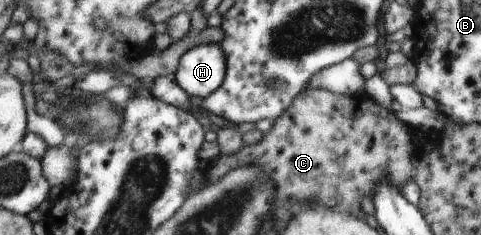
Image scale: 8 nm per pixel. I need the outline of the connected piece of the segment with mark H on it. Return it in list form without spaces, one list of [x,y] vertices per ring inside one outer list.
[[[210,43],[188,51],[174,78],[188,97],[203,100],[225,84],[228,70],[224,49],[220,43]]]

